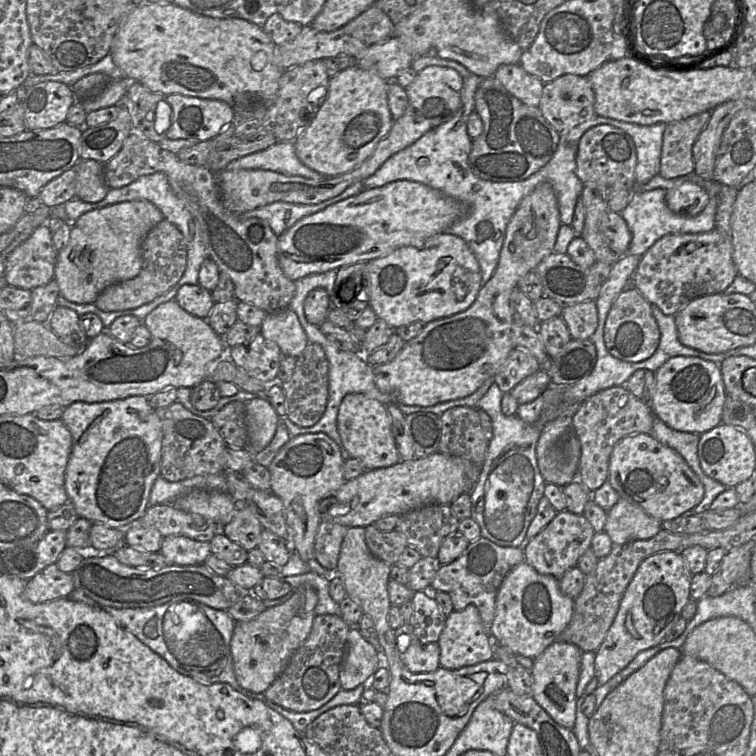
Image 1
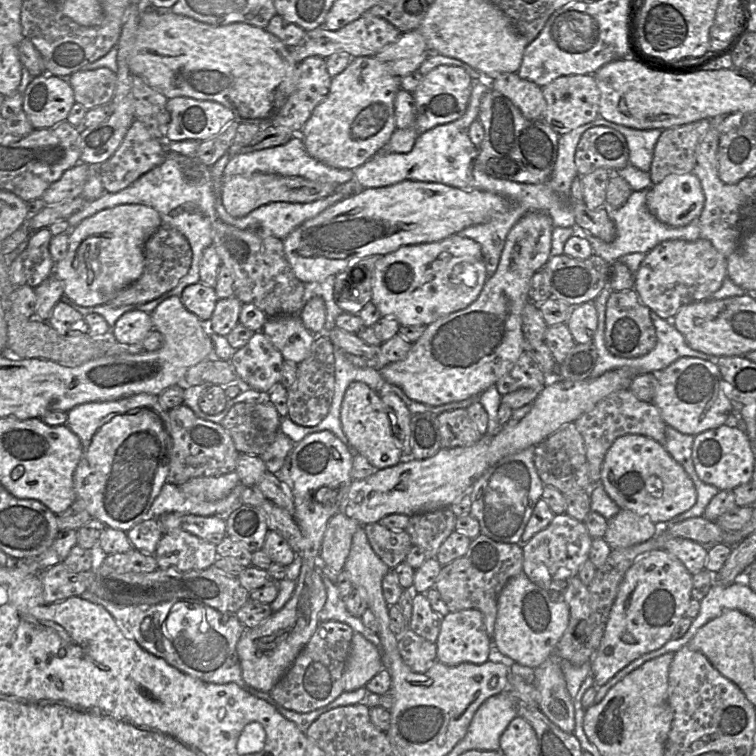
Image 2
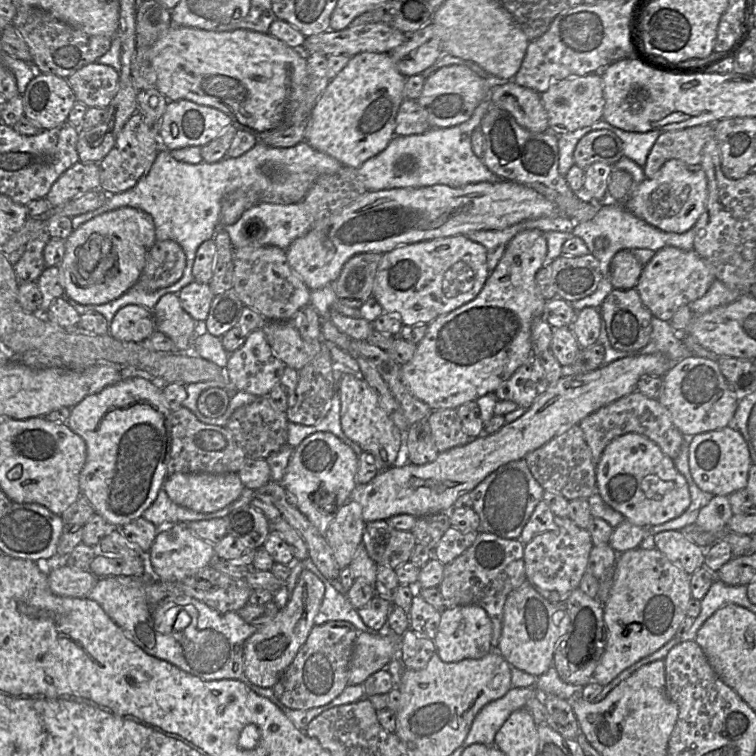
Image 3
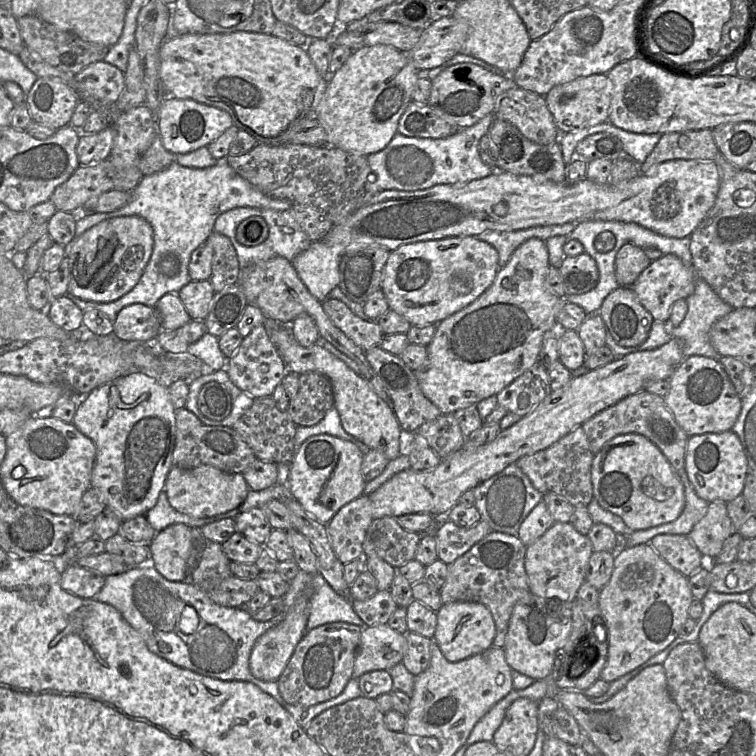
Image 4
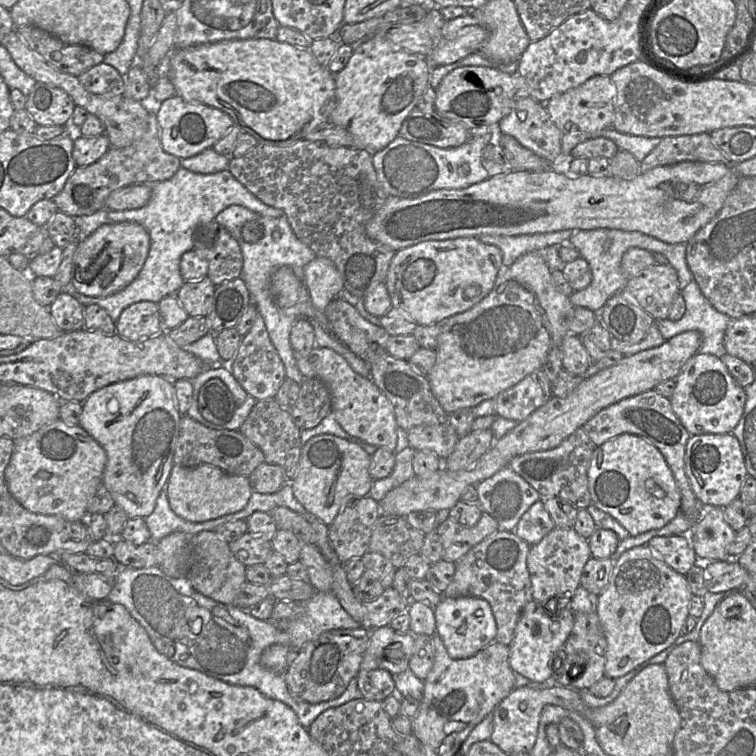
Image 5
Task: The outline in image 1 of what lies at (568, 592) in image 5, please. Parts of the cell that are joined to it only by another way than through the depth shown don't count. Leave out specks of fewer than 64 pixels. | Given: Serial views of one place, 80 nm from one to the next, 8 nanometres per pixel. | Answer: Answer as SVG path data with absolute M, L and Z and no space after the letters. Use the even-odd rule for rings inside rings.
M567 510L557 512L550 523L526 544L523 549L524 561L538 573L559 579L566 571L577 566L580 557L591 547L595 533L583 514Z

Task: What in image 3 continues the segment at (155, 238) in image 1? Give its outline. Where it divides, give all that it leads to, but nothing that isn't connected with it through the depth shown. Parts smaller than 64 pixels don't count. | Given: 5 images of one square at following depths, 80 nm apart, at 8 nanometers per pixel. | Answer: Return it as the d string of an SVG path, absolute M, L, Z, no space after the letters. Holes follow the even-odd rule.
M156 240L135 286L146 292L169 287L181 279L185 267L186 254L180 244L173 240Z

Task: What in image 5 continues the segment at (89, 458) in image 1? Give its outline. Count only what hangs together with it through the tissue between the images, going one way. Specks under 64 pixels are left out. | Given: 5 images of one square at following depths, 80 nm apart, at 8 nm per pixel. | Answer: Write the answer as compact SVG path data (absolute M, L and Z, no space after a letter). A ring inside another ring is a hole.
M141 375L102 387L91 393L81 405L78 425L102 446L107 455L102 484L110 492L115 505L121 507L129 519L146 518L153 512L174 465L182 415L177 409L173 381L163 376Z

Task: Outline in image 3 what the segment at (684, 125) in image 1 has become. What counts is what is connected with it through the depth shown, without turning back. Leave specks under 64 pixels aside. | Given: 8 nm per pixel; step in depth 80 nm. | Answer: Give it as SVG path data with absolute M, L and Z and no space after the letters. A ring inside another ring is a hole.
M711 124L661 132L643 166L646 178L654 178L663 164L671 159L700 165L703 147L713 136L714 127Z

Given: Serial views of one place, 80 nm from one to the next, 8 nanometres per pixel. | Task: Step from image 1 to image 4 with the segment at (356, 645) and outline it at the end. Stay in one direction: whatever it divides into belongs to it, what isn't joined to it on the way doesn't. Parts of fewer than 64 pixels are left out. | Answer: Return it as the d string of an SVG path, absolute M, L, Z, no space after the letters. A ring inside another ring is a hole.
M387 623L362 628L353 677L374 670L390 670L402 662L407 650L405 634L393 630Z

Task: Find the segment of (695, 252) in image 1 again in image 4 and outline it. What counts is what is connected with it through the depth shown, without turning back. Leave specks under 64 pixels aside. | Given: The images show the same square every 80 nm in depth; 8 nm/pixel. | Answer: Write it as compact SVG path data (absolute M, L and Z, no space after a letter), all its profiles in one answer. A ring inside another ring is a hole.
M664 254L659 259L650 262L631 288L639 302L652 315L654 320L669 322L673 304L680 299L685 300L694 292L696 280L697 275L692 267L685 266L673 254Z

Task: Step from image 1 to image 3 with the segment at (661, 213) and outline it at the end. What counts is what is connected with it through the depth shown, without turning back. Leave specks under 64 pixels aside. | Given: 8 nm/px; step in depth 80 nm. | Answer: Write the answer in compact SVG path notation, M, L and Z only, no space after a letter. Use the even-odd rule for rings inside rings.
M609 200L601 202L597 214L591 220L575 223L572 235L581 238L585 242L589 253L599 261L602 275L598 288L594 293L571 303L577 312L586 307L598 309L607 295L614 289L610 281L610 264L618 251L649 249L657 252L667 246L676 247L683 251L694 249L693 228L681 234L664 232L633 215L623 207L622 203L613 203ZM599 237L604 237L608 240L608 247L605 250L597 250L595 248L595 240Z

